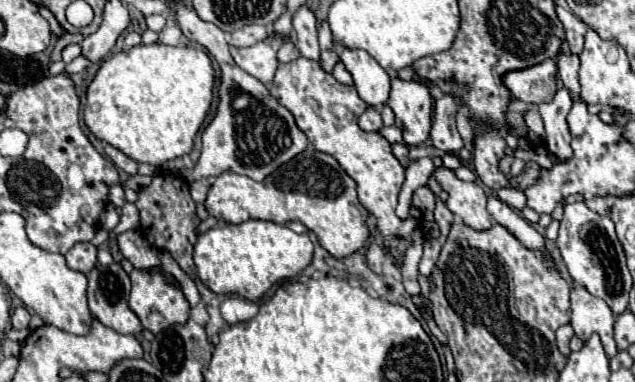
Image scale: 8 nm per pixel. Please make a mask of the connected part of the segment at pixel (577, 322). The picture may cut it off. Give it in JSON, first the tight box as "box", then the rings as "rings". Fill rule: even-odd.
{"box":[571,286,617,358],"rings":[[[575,286],[571,290],[571,326],[575,328],[575,336],[587,342],[591,334],[599,334],[605,354],[609,354],[609,358],[617,354],[613,340],[613,324],[615,316],[601,298],[591,296],[581,286]]]}

